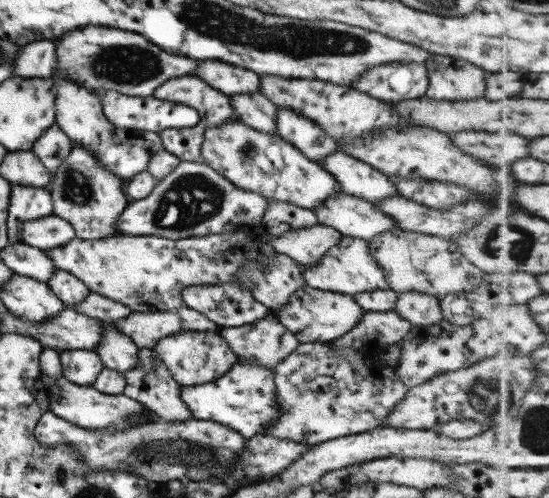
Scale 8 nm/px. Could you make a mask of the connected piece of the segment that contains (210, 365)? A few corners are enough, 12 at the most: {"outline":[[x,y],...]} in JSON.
{"outline":[[179,331],[153,347],[181,387],[223,376],[238,359],[225,339]]}

